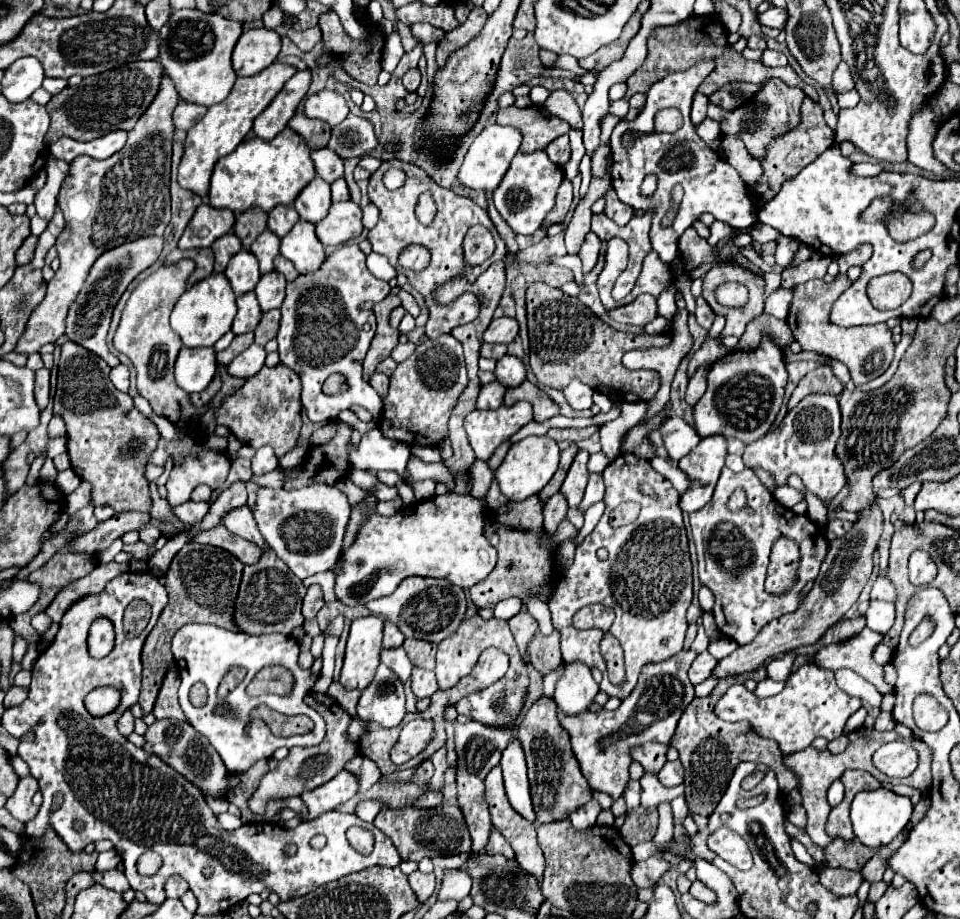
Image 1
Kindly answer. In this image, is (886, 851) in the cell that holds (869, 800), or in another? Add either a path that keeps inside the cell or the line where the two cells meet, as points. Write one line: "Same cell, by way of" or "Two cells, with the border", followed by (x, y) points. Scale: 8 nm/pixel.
Two cells, with the border (879, 848), (881, 846), (888, 845), (900, 833), (906, 830)

